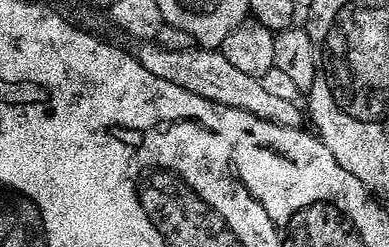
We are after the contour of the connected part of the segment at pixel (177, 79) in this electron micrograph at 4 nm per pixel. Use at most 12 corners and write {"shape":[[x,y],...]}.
{"shape":[[139,42],[141,68],[216,106],[278,126],[304,125],[222,49]]}

